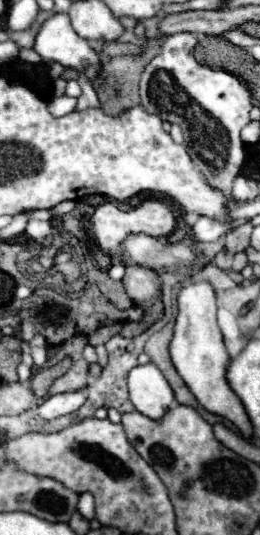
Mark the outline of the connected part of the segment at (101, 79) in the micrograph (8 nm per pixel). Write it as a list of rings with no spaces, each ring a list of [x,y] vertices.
[[[150,38],[144,42],[144,52],[138,56],[116,56],[104,62],[104,68],[98,76],[92,78],[102,110],[106,114],[120,114],[126,108],[140,104],[138,98],[138,82],[146,64],[162,50],[162,42],[158,38]]]

